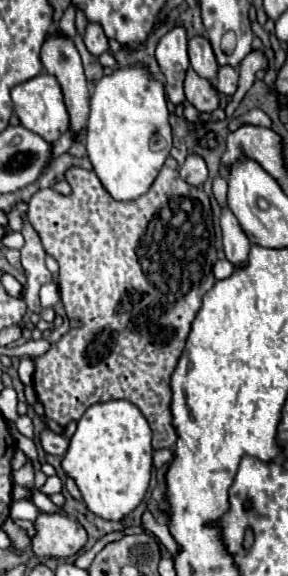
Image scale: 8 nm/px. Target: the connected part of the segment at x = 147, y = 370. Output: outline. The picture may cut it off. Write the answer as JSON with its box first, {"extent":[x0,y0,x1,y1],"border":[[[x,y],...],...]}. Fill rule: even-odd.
{"extent":[27,158,217,450],"border":[[[167,158],[157,180],[153,182],[151,190],[147,194],[143,194],[141,198],[133,200],[133,202],[117,202],[109,196],[109,192],[103,188],[103,184],[99,182],[99,178],[89,172],[89,170],[81,170],[81,168],[71,168],[67,172],[67,182],[71,186],[71,194],[69,196],[61,196],[55,190],[47,188],[47,190],[39,190],[27,208],[27,218],[33,224],[33,228],[37,230],[37,234],[43,240],[43,246],[47,250],[47,254],[51,254],[57,262],[59,262],[59,294],[61,294],[61,302],[65,306],[67,316],[71,318],[81,318],[83,326],[81,328],[71,328],[59,342],[55,342],[51,346],[49,352],[45,352],[43,356],[35,358],[35,372],[33,372],[33,388],[37,394],[37,400],[43,404],[45,408],[45,416],[49,420],[55,420],[57,424],[65,426],[71,420],[79,420],[85,410],[97,402],[107,402],[107,400],[129,400],[133,402],[141,414],[147,418],[151,430],[153,430],[153,450],[161,450],[161,448],[173,448],[177,442],[177,434],[171,422],[171,374],[181,358],[181,352],[185,348],[189,330],[191,330],[191,322],[195,320],[199,308],[201,308],[201,300],[205,290],[211,290],[215,286],[215,276],[213,276],[213,264],[217,262],[217,250],[215,250],[215,230],[213,230],[213,216],[211,216],[211,206],[209,206],[209,196],[203,192],[203,188],[195,188],[189,186],[181,176],[179,176],[179,164],[175,158]]]}

